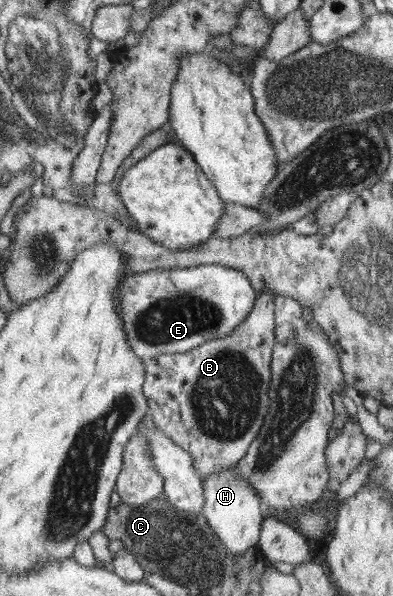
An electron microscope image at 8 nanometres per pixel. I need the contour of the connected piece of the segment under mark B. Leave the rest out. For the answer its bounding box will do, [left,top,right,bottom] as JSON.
[143,289,277,480]

